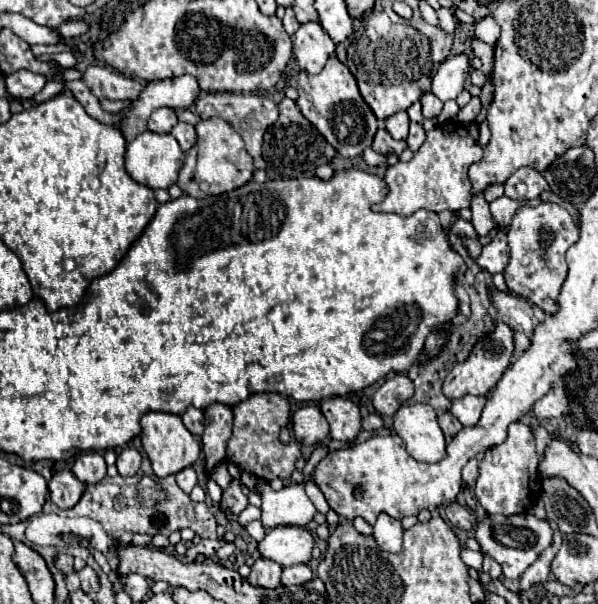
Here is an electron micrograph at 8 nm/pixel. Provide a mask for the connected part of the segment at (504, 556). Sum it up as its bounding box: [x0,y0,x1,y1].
[476,513,552,579]

